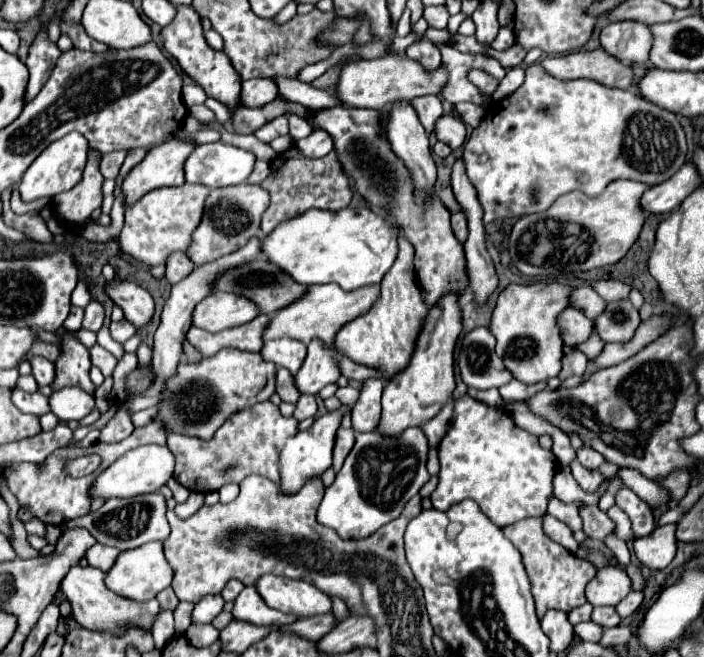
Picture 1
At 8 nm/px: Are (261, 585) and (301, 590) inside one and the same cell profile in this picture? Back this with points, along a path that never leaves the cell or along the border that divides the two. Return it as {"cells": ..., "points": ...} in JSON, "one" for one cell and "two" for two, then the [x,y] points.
{"cells":"one","points":[[269,593]]}

